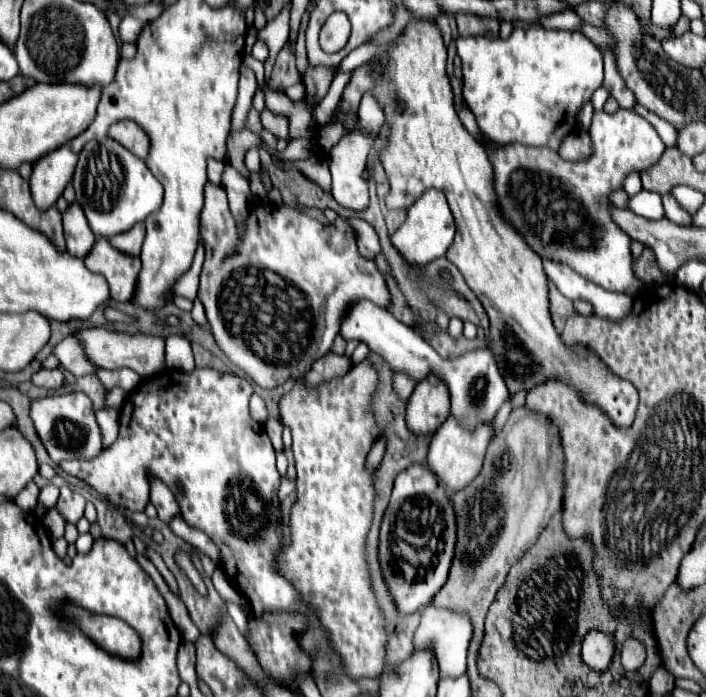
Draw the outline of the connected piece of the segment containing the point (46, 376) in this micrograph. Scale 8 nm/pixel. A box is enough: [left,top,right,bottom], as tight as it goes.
[32,369,64,389]

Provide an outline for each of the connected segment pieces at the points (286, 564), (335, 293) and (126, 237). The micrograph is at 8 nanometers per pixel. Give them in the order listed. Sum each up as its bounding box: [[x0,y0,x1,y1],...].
[[280,361,386,677],[198,183,392,389],[110,223,146,255]]

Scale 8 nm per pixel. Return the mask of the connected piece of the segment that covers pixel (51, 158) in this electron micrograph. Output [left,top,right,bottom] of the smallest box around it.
[30,145,78,209]

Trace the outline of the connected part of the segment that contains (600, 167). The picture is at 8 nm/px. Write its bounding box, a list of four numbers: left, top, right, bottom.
[486,109,664,297]

